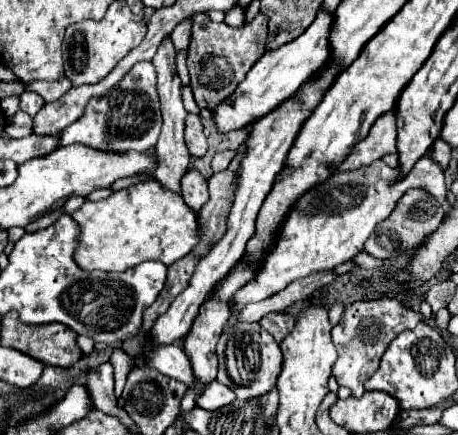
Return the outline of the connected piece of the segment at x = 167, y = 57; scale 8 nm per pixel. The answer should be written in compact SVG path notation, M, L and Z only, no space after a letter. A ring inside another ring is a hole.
M164 38L164 42L160 44L154 60L152 60L156 74L158 74L158 96L160 96L160 110L162 110L162 118L164 118L164 126L162 126L162 134L160 140L156 144L156 154L158 154L158 170L154 170L154 180L170 190L180 194L180 178L184 176L188 162L190 162L190 154L186 150L184 144L184 122L188 112L182 106L182 96L180 96L180 78L176 74L176 50L172 46L170 38Z

